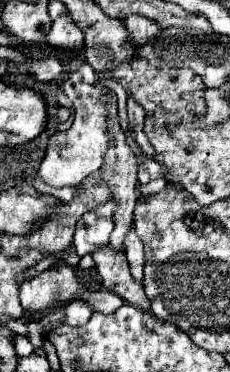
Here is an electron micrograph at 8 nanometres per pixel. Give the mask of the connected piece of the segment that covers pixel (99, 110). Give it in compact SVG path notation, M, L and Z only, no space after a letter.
M82 65L78 71L70 73L62 83L62 89L76 109L74 123L68 131L50 137L46 157L40 163L38 175L50 187L78 187L90 173L102 167L102 159L108 149L110 135L106 133L106 97L102 95L102 83L96 79L96 73L90 65Z

